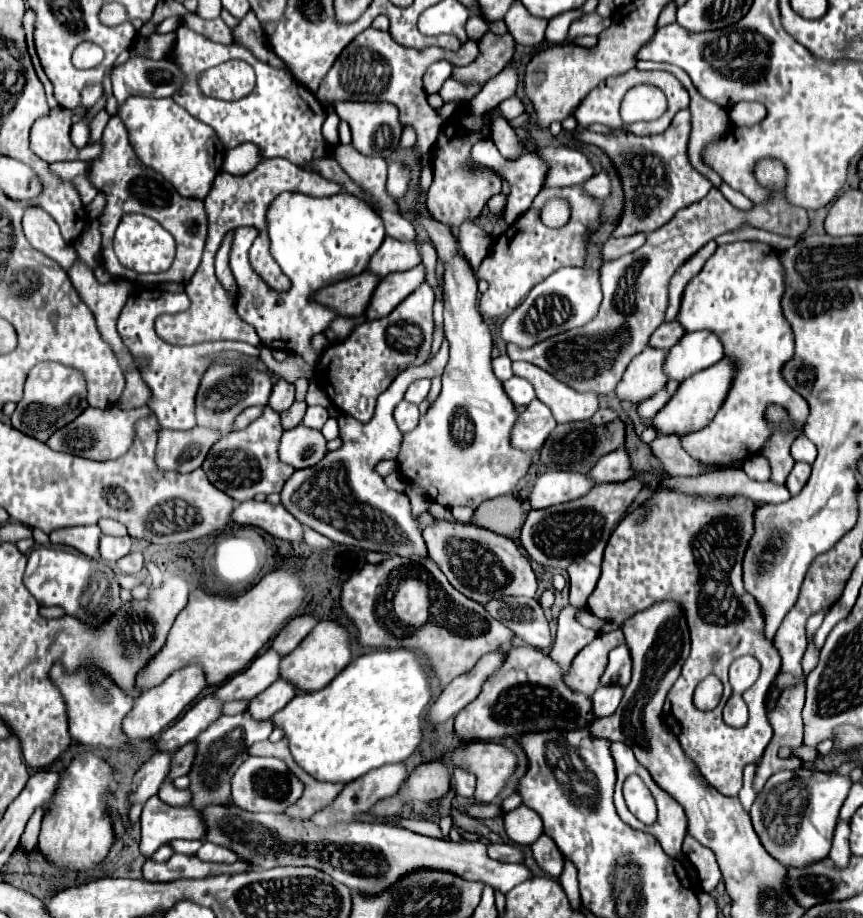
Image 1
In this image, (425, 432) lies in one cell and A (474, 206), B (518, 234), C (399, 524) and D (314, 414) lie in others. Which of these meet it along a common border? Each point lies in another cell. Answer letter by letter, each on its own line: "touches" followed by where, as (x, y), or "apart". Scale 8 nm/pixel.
A: touches (441, 222)
B: touches (479, 310)
C: touches (448, 356)
D: apart

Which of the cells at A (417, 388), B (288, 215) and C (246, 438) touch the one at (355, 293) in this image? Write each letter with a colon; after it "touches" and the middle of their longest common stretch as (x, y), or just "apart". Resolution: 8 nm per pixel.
A: apart
B: touches (329, 284)
C: apart

